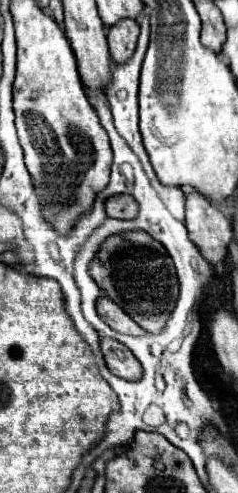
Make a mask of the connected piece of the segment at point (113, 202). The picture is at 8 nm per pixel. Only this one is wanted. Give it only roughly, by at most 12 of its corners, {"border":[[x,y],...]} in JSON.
{"border":[[130,194],[106,198],[104,208],[110,218],[136,216],[138,204]]}

